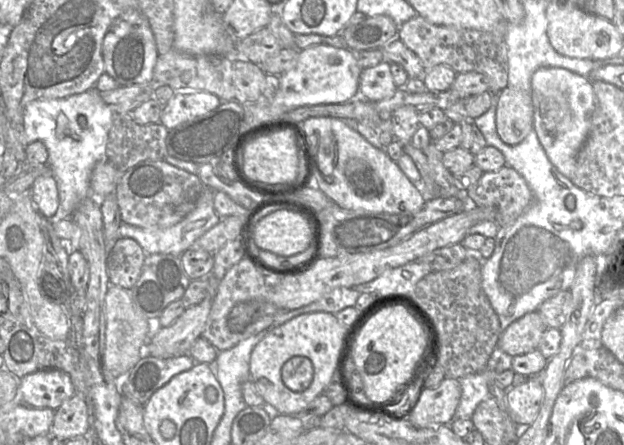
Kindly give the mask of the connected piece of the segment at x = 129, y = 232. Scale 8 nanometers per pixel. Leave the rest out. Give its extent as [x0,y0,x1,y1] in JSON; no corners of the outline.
[118,185,222,256]

